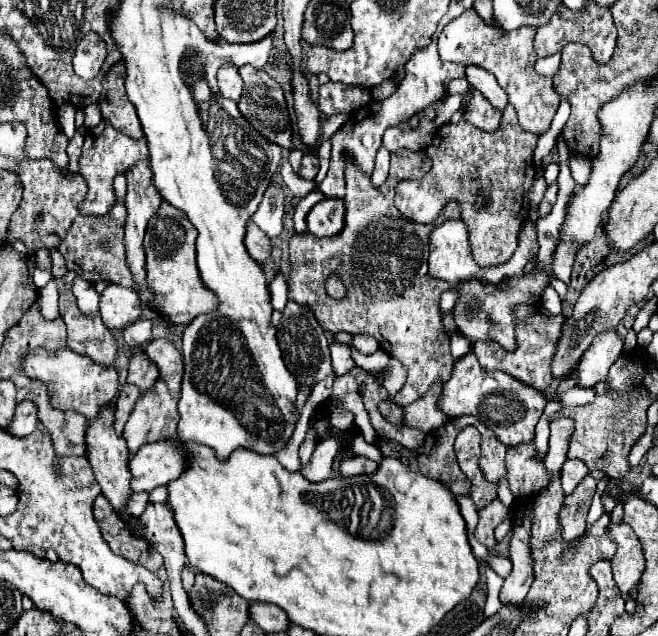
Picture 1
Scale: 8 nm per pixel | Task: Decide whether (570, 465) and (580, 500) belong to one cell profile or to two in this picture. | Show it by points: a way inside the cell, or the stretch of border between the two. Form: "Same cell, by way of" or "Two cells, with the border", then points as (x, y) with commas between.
Two cells, with the border (566, 497), (575, 491), (575, 488), (577, 488), (577, 486), (579, 486), (579, 484), (585, 479), (585, 476), (589, 475)

